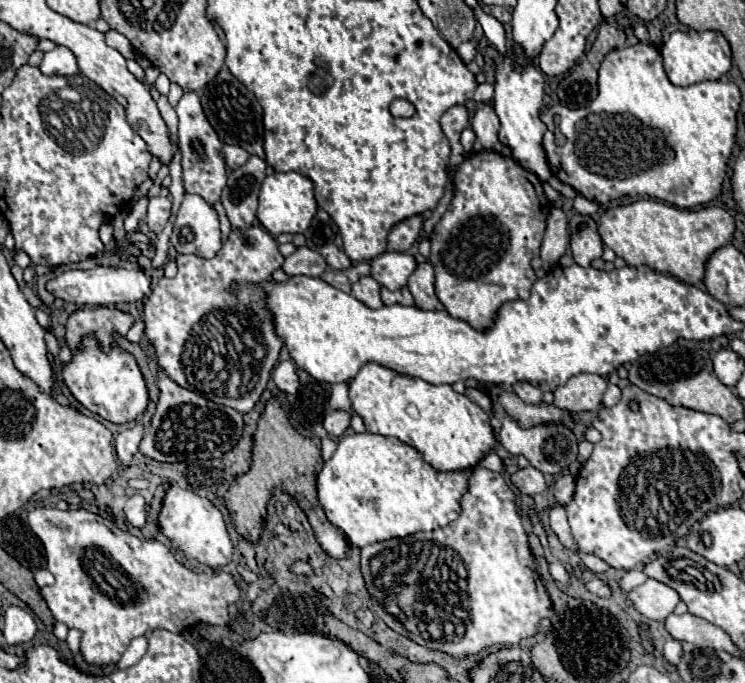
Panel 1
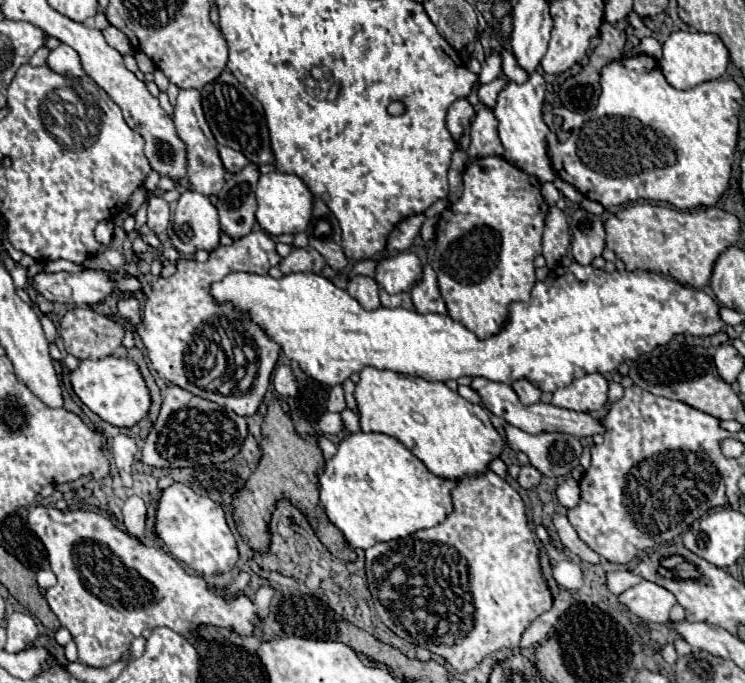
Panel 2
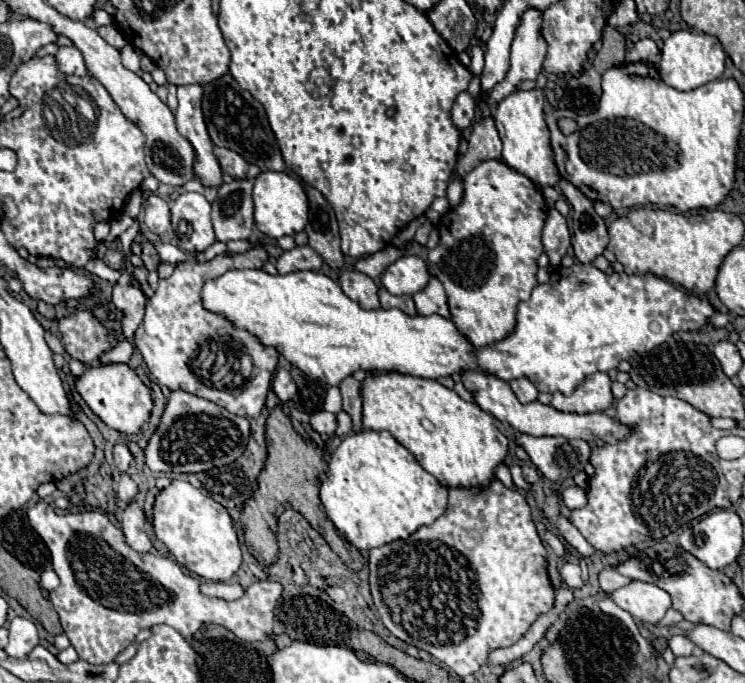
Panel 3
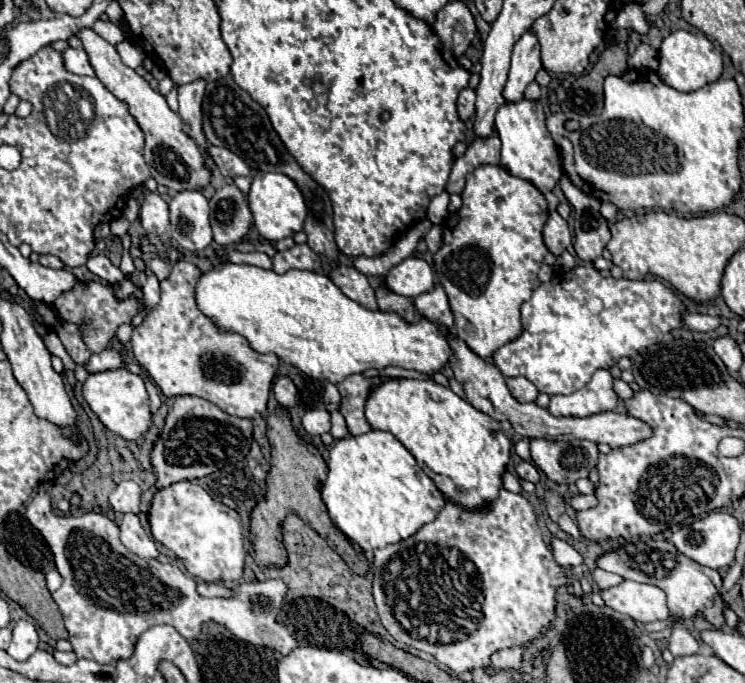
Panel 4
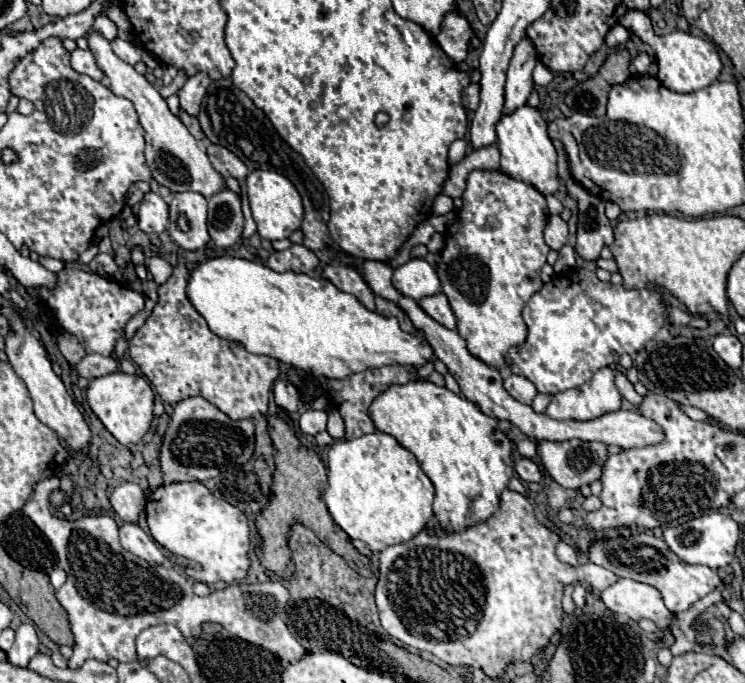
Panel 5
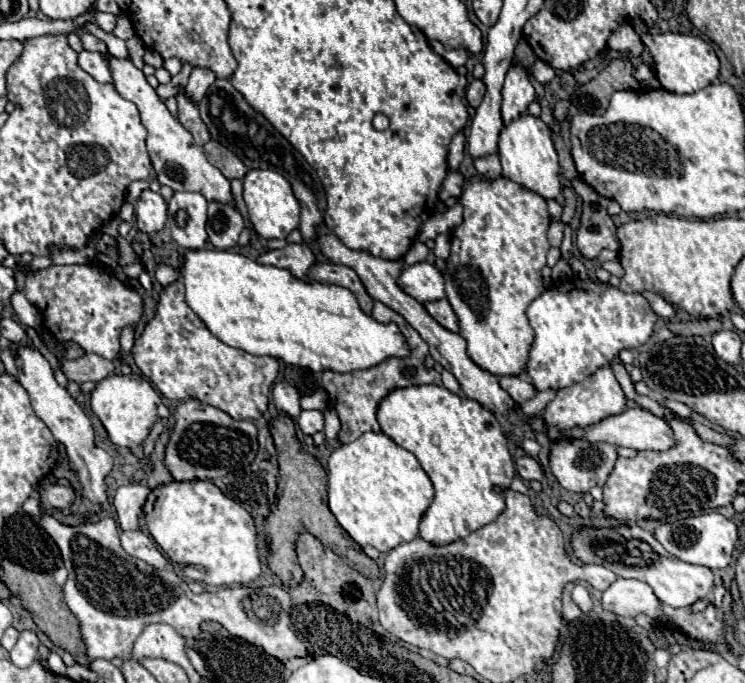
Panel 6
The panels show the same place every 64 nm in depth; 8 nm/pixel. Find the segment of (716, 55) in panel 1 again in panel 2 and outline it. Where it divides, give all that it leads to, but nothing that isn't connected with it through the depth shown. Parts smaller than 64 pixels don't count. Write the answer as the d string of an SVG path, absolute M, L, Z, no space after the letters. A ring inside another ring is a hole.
M672 32L664 46L664 56L660 60L660 70L666 82L678 90L690 90L696 84L716 80L726 72L728 50L716 34L704 32Z

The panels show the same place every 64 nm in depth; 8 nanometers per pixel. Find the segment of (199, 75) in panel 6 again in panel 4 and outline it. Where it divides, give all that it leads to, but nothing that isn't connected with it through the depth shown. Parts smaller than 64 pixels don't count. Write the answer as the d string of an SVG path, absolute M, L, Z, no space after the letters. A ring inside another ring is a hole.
M202 78L178 86L178 100L180 100L180 112L178 114L188 128L188 134L198 142L200 148L206 150L206 140L204 140L204 134L200 128L200 116L202 116L200 104L202 104L204 88L206 88L206 82Z

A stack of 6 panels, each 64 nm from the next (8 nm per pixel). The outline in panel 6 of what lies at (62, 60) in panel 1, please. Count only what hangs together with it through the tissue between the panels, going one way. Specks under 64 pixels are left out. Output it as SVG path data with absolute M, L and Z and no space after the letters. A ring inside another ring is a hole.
M82 50L78 54L78 64L82 70L86 70L94 80L98 82L112 82L112 72L108 68L108 60L106 56L102 56L100 52L88 52Z

